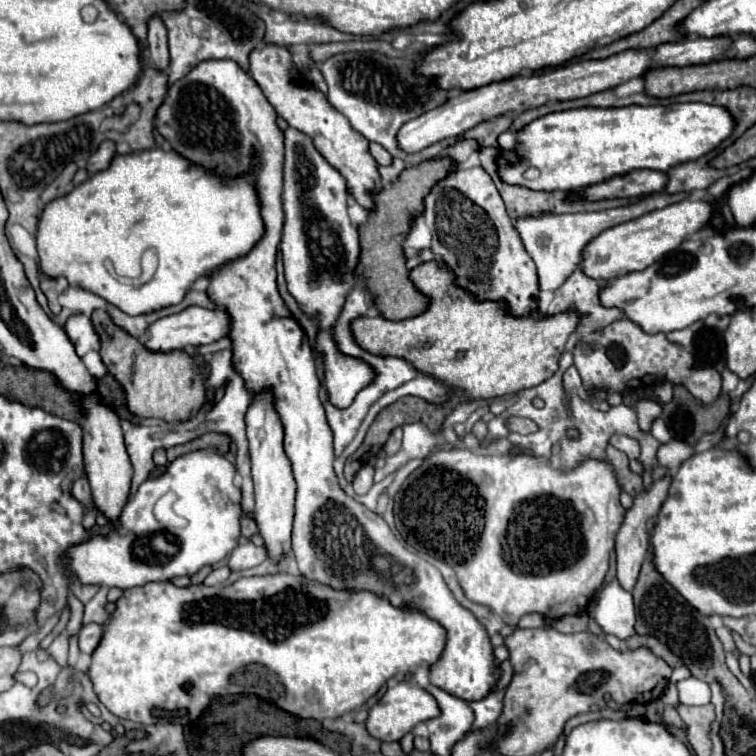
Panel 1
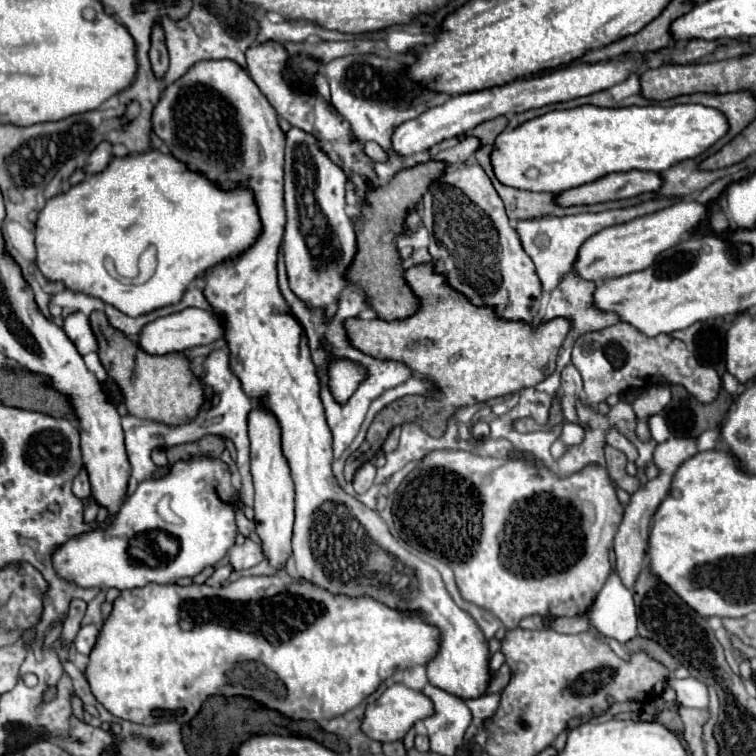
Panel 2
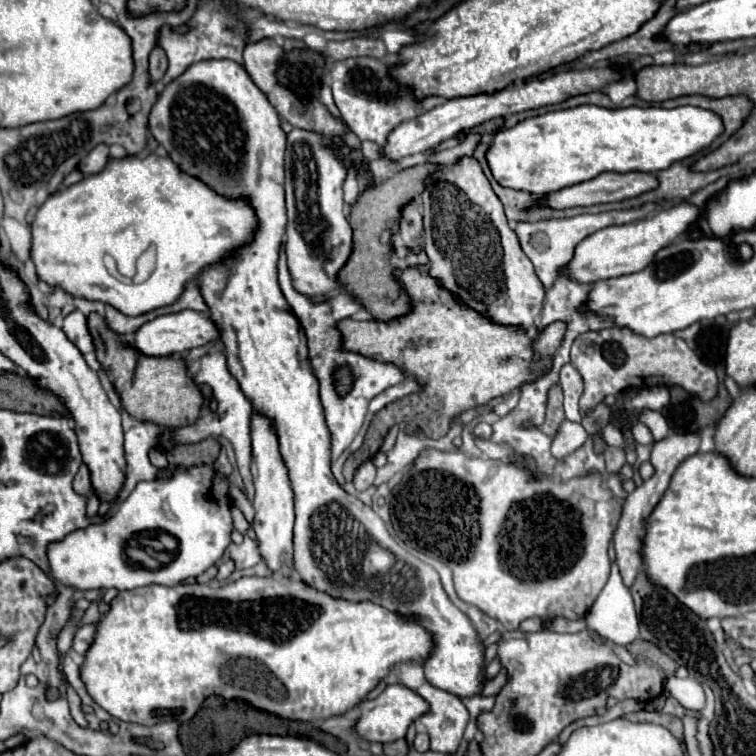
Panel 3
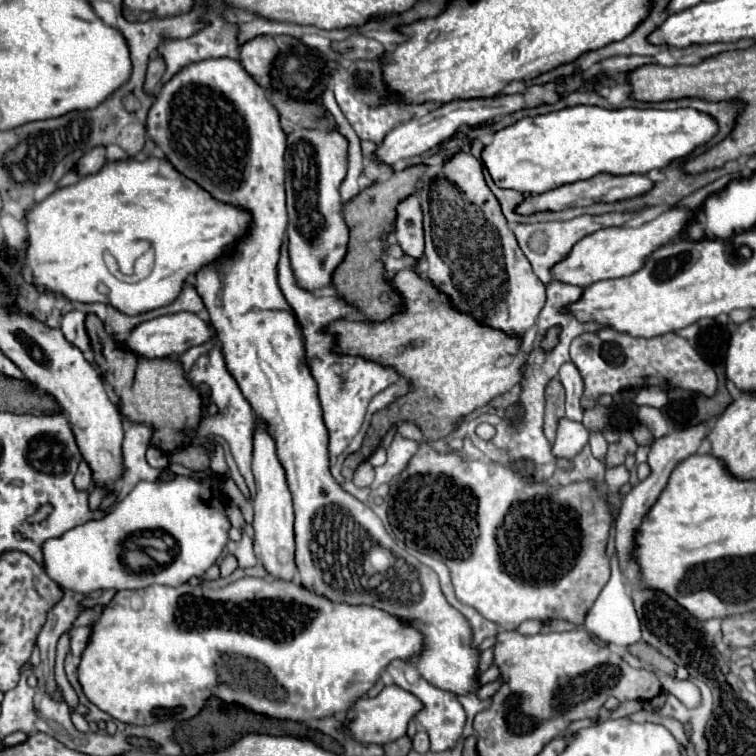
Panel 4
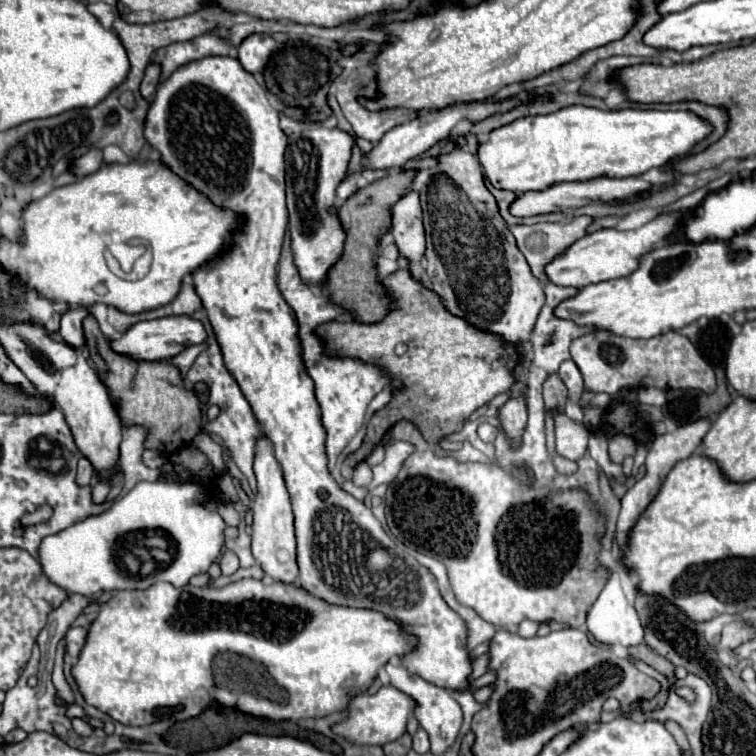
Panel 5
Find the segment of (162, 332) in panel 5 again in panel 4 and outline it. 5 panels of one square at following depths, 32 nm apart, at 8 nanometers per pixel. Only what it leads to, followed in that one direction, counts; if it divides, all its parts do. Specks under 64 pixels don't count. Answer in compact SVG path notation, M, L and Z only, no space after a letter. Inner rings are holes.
M182 312L182 314L168 314L162 318L142 322L140 326L136 326L132 330L130 338L126 342L122 342L122 346L142 358L172 358L172 356L176 358L176 356L184 354L188 348L208 342L212 336L214 336L214 332L212 332L212 326L208 320L204 320L198 314Z

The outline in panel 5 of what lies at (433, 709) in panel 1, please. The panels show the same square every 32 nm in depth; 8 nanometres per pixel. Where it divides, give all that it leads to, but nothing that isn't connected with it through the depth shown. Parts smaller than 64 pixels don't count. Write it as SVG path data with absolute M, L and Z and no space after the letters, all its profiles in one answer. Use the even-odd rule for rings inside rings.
M382 686L380 692L376 692L374 696L366 694L366 692L354 696L348 704L344 720L340 720L332 730L354 744L382 746L382 744L394 742L396 738L400 738L406 732L406 722L408 722L408 716L414 712L414 708L416 708L414 698L410 698L408 694L402 694L394 686Z

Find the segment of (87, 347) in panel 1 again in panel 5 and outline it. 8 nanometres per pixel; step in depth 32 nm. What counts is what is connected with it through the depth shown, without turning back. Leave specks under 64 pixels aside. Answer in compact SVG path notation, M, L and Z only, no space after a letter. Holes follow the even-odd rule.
M68 310L62 316L60 322L60 334L62 338L76 348L84 348L84 330L82 330L82 320L86 318L86 310Z

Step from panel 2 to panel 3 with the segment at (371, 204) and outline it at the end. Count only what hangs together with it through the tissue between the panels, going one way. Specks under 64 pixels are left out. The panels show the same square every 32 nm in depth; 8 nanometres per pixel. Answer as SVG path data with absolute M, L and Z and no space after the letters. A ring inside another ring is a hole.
M430 162L418 164L418 166L396 172L384 184L366 188L362 196L358 198L358 202L354 204L352 214L348 216L350 226L354 230L354 250L348 264L340 272L340 282L344 284L344 288L350 290L350 294L362 300L364 308L372 312L376 320L394 320L394 318L406 316L412 310L410 296L406 294L406 290L402 290L396 268L390 266L390 254L392 254L390 236L398 232L402 206L406 206L406 202L412 202L416 196L422 194L426 186L426 178L434 170L436 166ZM374 224L376 224L376 242L374 242Z

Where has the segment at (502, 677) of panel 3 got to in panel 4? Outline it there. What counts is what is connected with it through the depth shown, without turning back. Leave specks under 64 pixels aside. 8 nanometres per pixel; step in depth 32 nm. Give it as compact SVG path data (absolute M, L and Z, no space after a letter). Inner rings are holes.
M498 676L494 682L488 682L488 684L484 684L476 694L478 694L478 698L482 698L482 700L486 700L486 698L492 698L494 694L496 694L496 690L498 690L498 686L502 686L502 676Z

